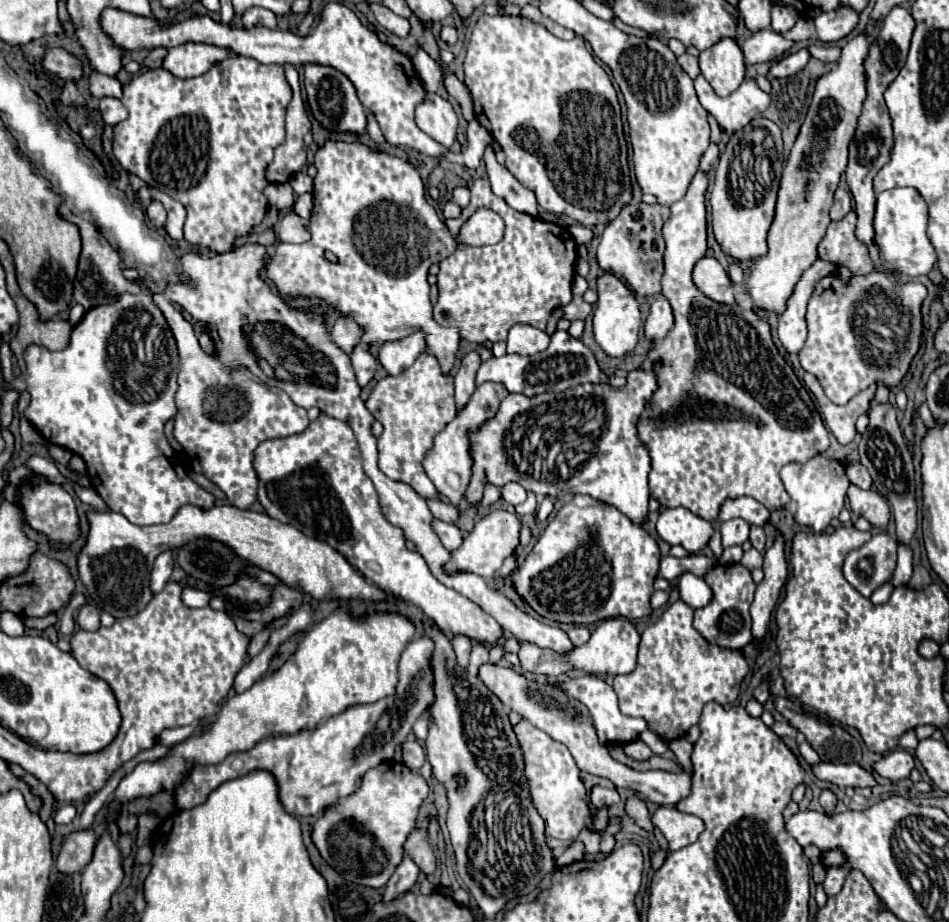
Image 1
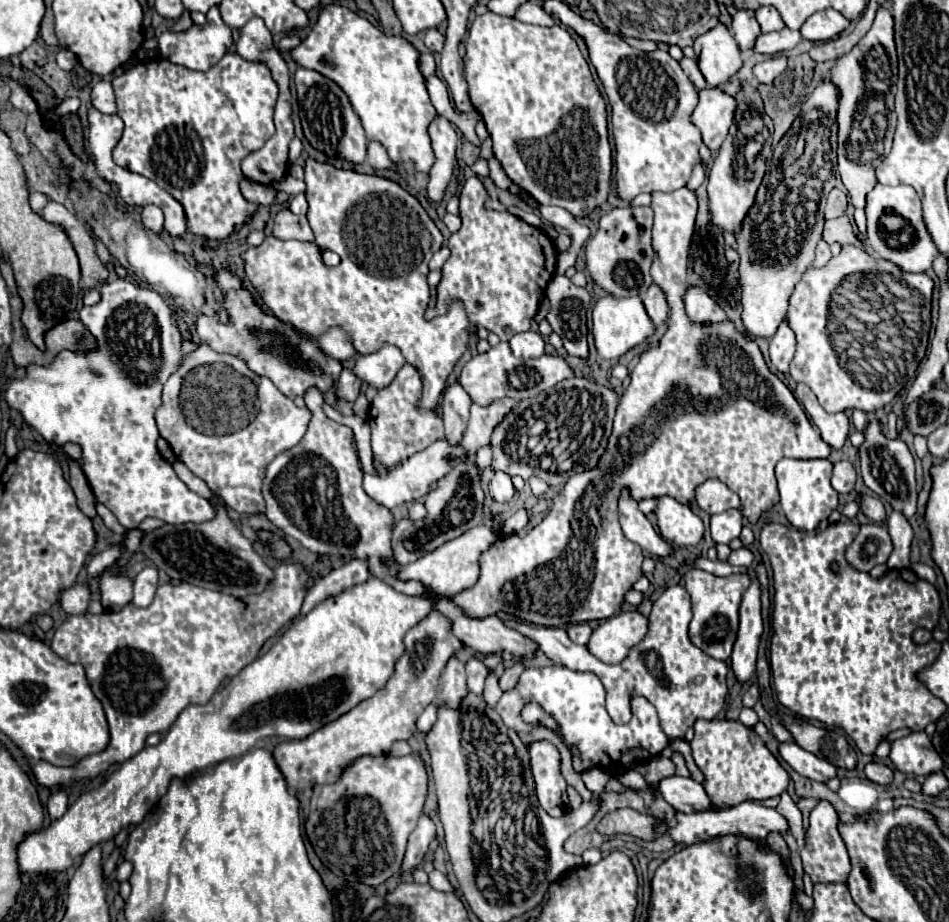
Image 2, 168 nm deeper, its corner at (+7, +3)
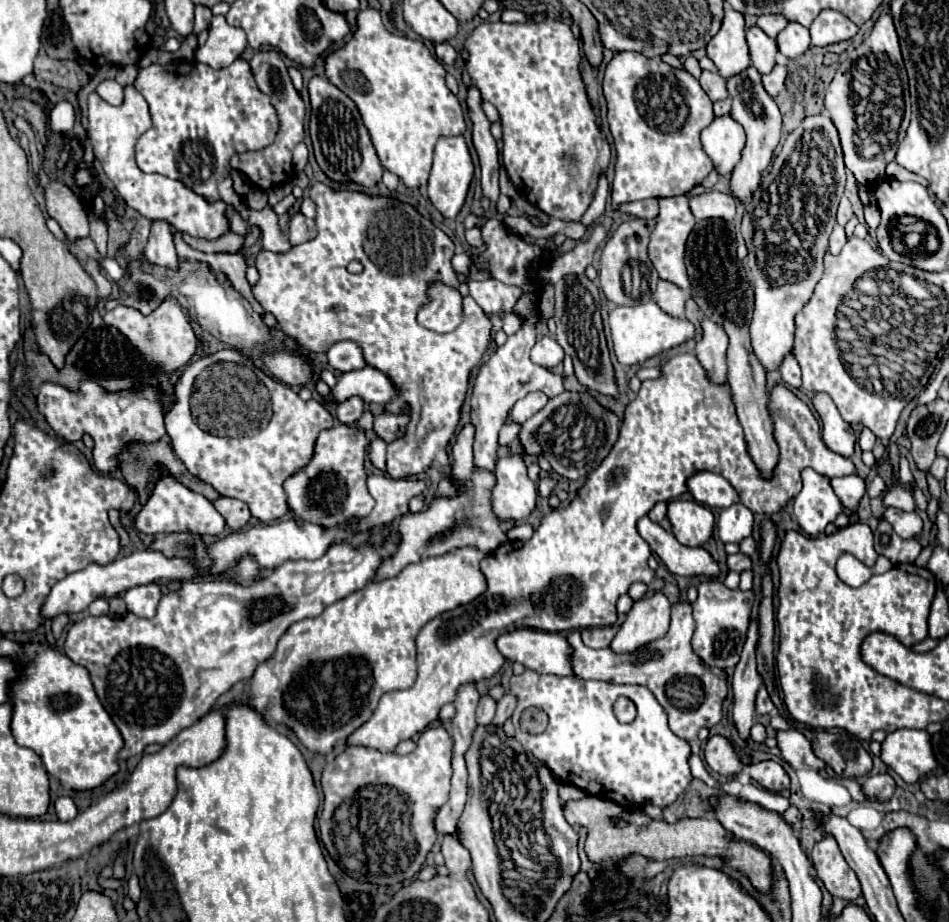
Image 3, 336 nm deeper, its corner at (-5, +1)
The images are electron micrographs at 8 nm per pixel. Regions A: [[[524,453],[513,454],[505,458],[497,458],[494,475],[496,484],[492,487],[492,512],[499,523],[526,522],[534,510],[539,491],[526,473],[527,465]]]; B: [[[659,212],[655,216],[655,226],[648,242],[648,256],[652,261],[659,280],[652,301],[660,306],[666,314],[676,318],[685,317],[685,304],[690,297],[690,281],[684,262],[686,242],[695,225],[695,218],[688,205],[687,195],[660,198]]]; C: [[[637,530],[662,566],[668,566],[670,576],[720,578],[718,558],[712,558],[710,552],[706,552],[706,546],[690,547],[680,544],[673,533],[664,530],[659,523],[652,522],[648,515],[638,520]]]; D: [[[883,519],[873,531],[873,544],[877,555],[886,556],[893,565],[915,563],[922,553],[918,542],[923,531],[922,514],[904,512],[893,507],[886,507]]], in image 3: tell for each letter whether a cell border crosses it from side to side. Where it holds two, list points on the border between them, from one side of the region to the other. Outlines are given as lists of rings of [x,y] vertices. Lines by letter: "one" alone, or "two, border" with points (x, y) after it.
A: one
B: two, border (659, 279), (666, 279), (689, 291)
C: one
D: two, border (883, 519), (903, 539), (916, 539)

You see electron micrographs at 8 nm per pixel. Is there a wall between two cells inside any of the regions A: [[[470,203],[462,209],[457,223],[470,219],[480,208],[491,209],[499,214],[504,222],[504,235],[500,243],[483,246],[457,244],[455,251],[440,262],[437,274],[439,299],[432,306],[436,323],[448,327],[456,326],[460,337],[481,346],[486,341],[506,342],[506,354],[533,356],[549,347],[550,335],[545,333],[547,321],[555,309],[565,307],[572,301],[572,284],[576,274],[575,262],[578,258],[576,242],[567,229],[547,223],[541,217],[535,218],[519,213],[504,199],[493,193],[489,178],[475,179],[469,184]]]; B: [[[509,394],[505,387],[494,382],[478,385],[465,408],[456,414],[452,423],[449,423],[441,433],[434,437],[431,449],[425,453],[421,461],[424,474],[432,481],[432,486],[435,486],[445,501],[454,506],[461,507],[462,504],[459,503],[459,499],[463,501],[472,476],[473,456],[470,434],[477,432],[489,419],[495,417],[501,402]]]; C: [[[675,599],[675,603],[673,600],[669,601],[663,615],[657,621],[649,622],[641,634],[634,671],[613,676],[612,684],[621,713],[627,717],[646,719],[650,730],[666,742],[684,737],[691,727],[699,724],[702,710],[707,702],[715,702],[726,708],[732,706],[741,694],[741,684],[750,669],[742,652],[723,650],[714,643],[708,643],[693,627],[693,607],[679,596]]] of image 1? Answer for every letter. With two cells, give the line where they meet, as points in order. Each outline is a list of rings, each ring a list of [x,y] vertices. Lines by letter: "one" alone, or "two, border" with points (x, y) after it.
A: two, border (543, 330), (535, 326), (514, 325), (508, 331), (506, 341)
B: one
C: one

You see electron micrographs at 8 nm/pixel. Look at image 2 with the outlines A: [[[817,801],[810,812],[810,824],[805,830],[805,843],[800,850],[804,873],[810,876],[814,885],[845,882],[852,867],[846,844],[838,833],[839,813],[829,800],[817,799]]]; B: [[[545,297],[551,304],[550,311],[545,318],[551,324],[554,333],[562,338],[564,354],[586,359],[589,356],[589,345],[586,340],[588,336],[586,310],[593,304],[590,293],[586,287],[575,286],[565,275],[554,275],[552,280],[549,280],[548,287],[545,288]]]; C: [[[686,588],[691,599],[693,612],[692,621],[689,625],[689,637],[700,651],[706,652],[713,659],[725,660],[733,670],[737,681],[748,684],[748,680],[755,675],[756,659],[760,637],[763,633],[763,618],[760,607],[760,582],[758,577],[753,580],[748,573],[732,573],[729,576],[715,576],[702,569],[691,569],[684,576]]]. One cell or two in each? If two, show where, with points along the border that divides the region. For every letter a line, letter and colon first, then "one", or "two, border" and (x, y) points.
A: one
B: one
C: two, border (751, 580), (739, 604), (737, 634), (732, 644), (732, 651), (728, 661)

